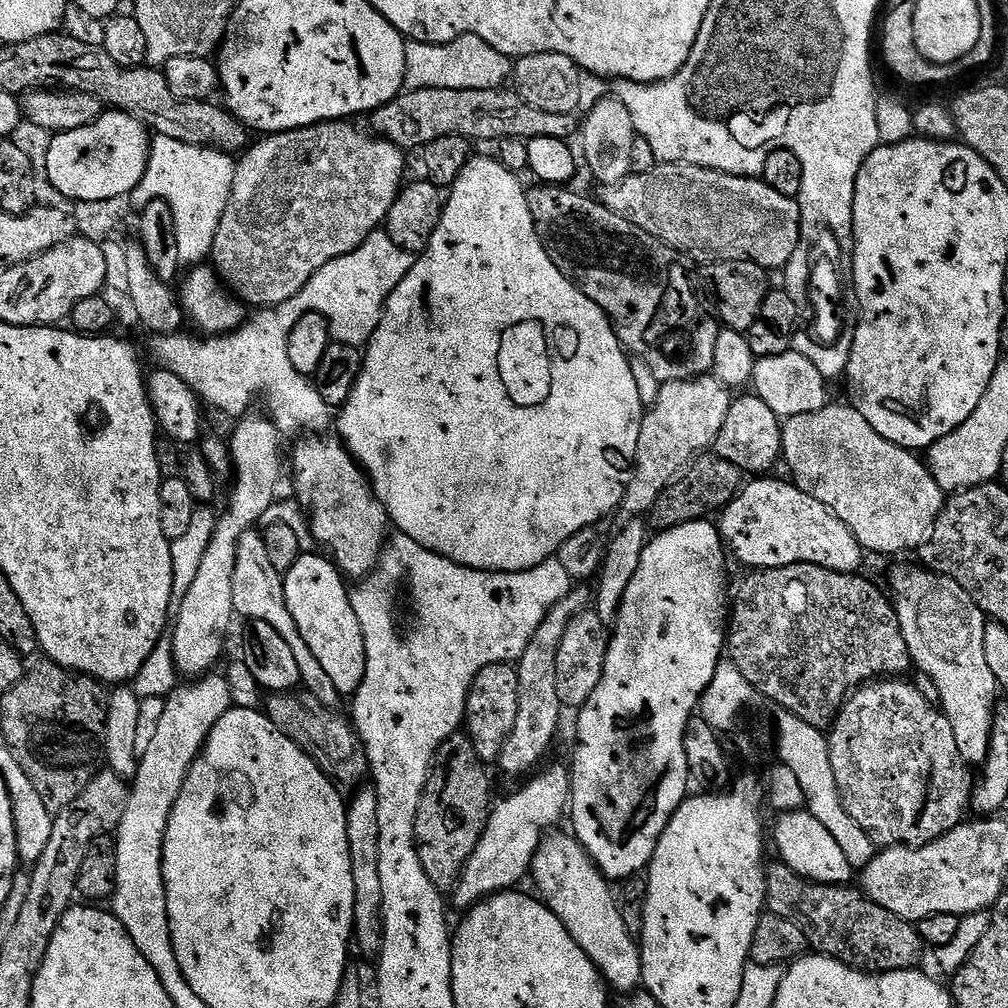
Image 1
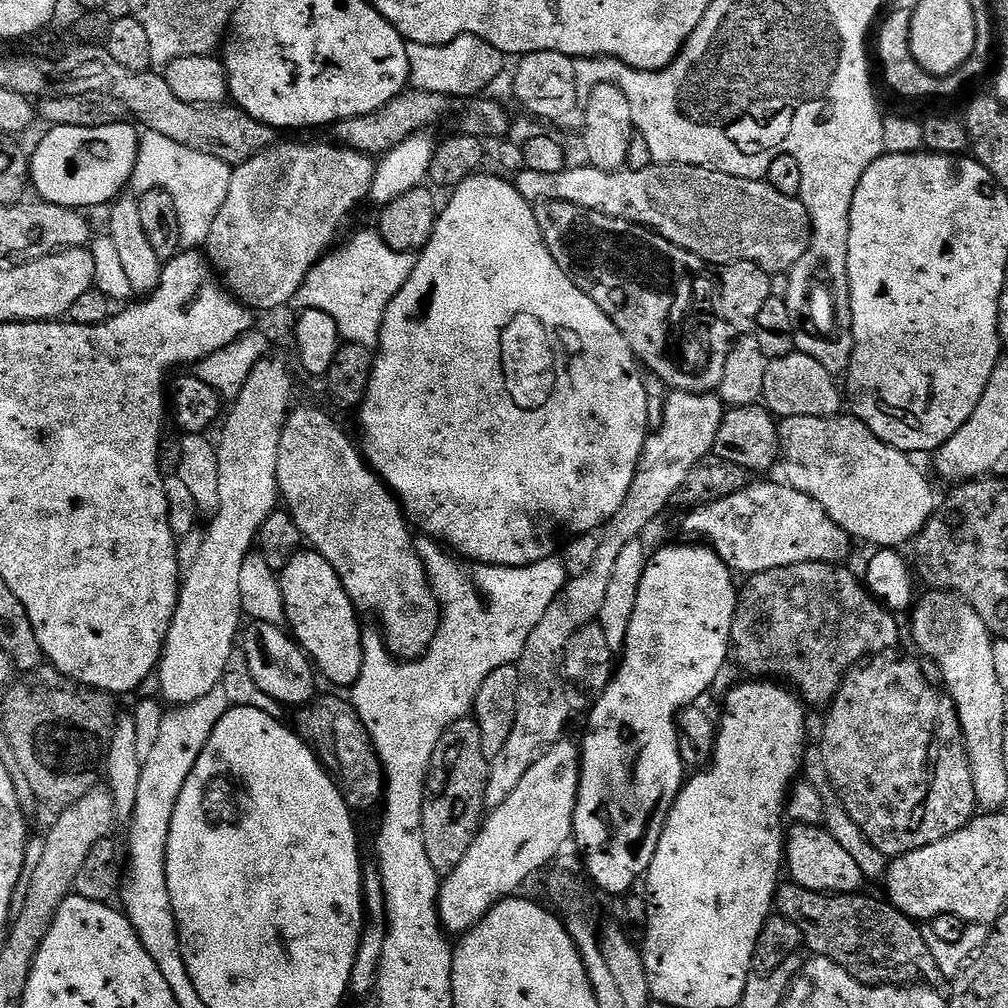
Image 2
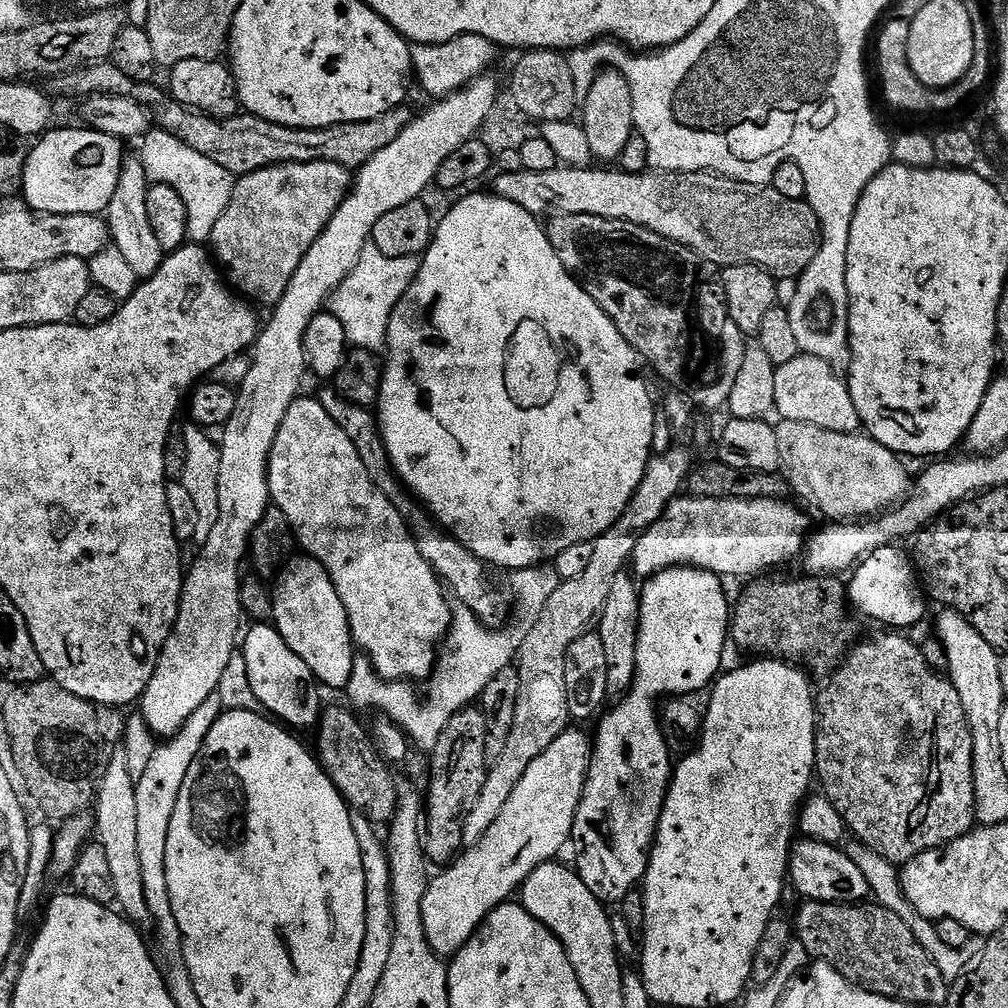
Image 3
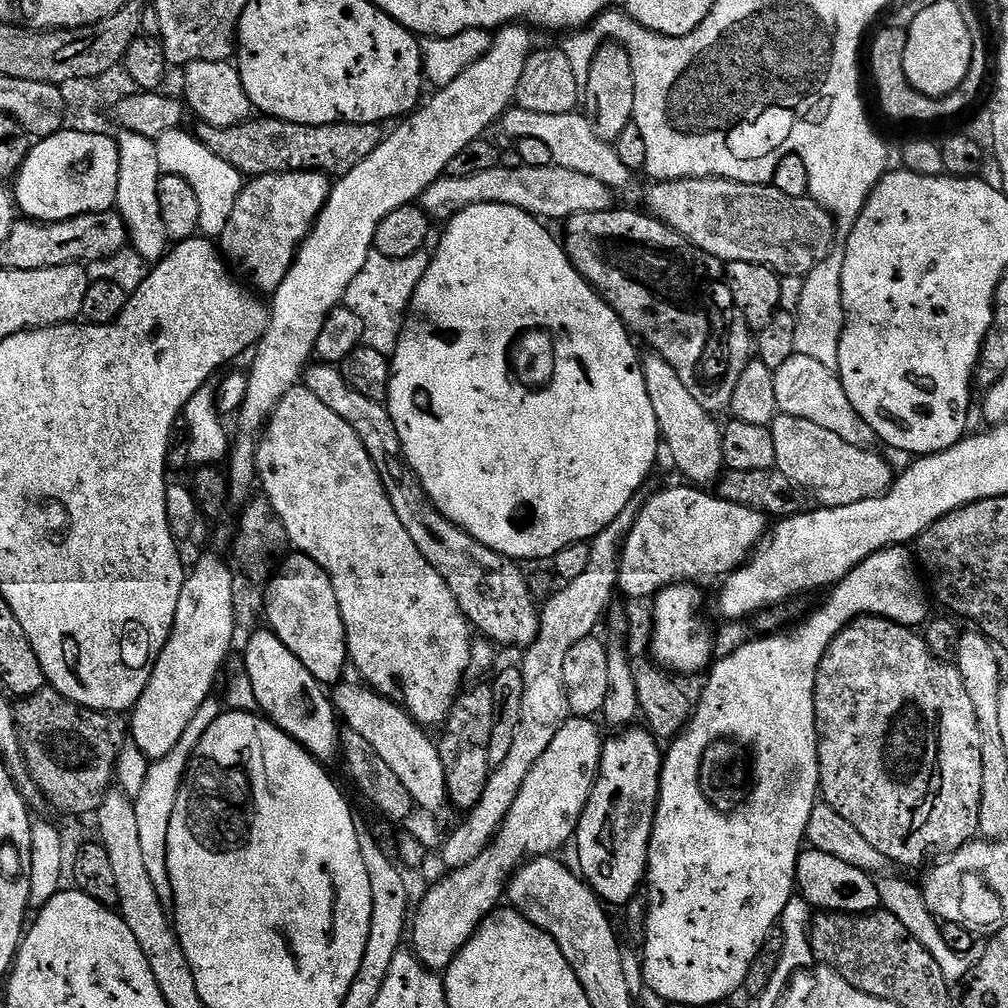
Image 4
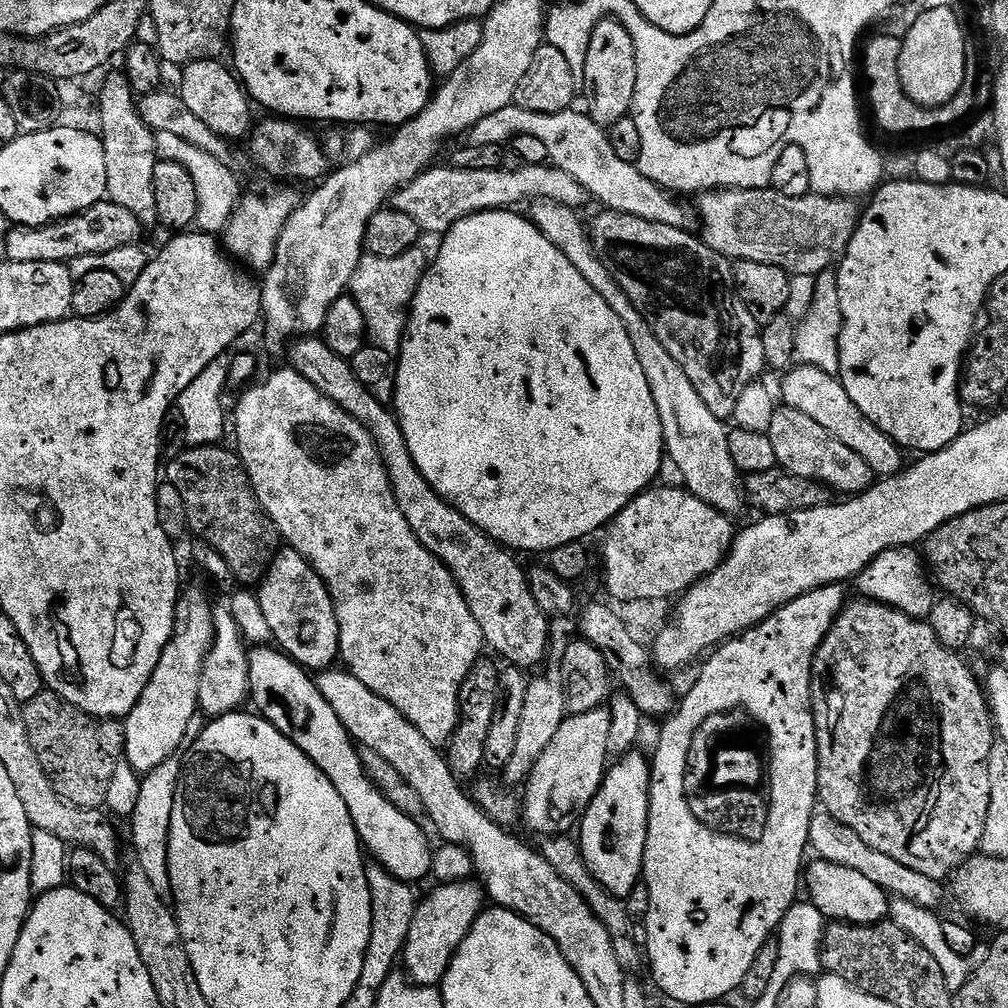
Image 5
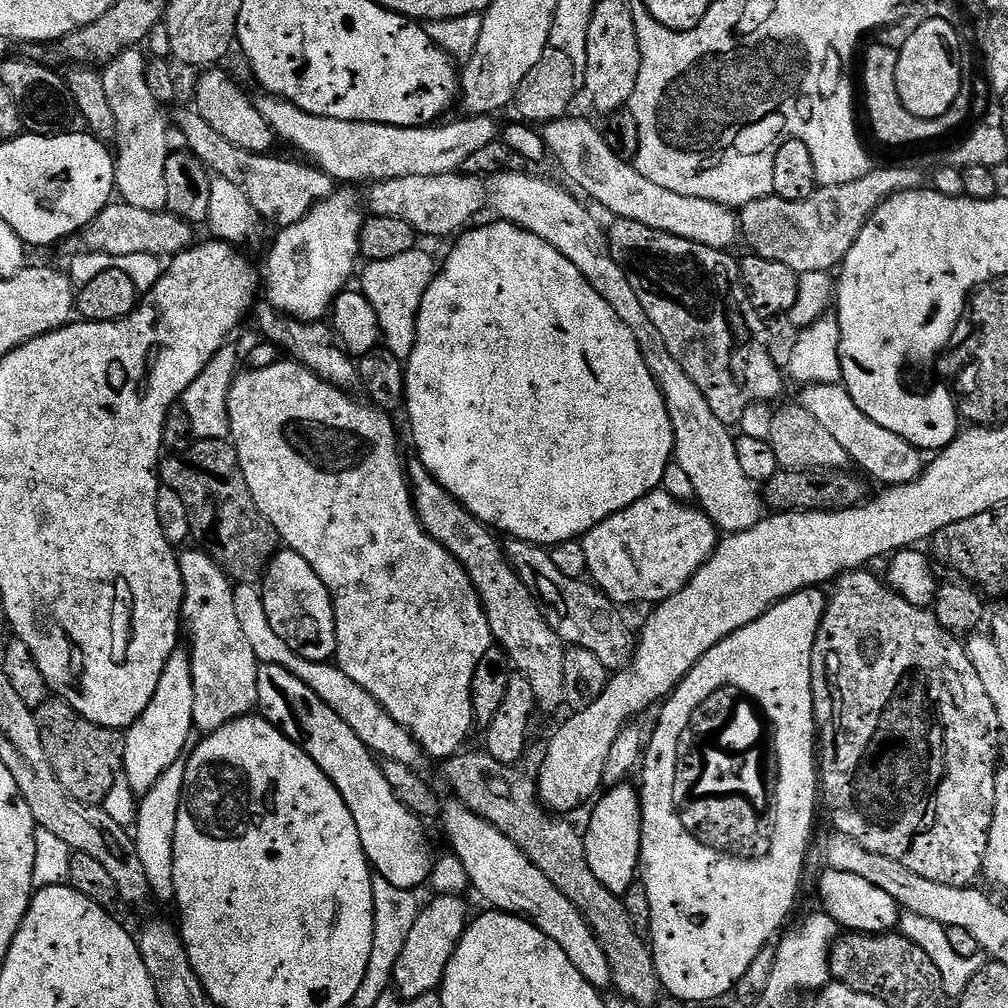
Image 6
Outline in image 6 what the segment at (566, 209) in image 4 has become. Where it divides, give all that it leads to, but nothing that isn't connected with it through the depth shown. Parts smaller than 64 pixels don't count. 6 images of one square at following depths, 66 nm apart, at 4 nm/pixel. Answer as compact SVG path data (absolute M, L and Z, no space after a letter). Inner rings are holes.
M467 174L390 178L373 183L369 188L372 189L368 192L368 202L366 198L366 208L371 215L394 218L410 226L421 237L455 237L461 230L467 229L475 221L472 219L486 208L485 181Z

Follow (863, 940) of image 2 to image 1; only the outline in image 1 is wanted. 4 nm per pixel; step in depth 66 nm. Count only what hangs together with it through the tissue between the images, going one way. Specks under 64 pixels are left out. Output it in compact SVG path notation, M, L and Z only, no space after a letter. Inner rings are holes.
M783 862L775 863L769 863L764 874L767 911L778 918L786 918L786 922L794 922L794 926L806 934L809 949L813 953L829 956L860 972L873 974L906 970L919 965L920 951L925 951L926 945L920 939L913 921L890 914L890 910L878 906L878 902L865 896L859 887L813 884L794 874L794 870Z

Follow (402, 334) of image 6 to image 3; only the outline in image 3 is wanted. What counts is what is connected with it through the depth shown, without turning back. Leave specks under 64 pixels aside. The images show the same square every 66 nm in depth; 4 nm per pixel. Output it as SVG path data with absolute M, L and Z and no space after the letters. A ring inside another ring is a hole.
M375 246L362 250L362 258L352 273L332 293L330 310L346 326L349 341L355 347L377 354L388 346L388 332L396 307L414 282L420 269L420 260L414 256L390 258Z

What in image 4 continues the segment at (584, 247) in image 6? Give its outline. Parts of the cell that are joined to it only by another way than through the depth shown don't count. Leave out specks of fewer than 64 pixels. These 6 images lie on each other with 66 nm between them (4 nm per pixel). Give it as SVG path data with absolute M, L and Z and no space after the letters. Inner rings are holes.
M649 353L643 359L644 377L647 393L654 405L658 418L661 439L668 443L676 459L677 471L684 474L696 486L712 485L725 469L724 450L721 444L723 431L721 425L712 421L713 417L691 394L689 385L665 359L656 353Z

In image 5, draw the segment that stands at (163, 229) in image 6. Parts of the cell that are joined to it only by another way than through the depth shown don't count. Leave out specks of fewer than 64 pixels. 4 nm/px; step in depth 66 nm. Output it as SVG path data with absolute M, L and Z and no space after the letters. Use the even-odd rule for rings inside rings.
M111 202L95 204L83 214L77 214L63 222L46 228L13 227L8 234L7 259L18 262L58 262L68 264L72 260L84 260L87 256L108 256L120 252L140 240L142 225L137 216L130 214L126 206Z

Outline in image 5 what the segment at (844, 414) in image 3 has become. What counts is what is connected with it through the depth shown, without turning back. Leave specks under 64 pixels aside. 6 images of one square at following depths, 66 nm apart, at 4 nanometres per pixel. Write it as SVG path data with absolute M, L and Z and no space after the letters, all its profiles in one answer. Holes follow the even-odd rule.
M807 366L793 367L785 376L788 377L784 385L778 389L779 395L784 395L783 403L798 410L798 414L806 414L806 418L814 418L814 422L818 422L818 426L822 426L822 430L826 430L835 440L842 442L842 446L850 446L850 450L854 450L854 454L858 454L858 458L862 458L877 477L895 476L905 467L905 453L900 445L860 413L836 376Z

